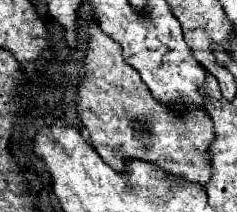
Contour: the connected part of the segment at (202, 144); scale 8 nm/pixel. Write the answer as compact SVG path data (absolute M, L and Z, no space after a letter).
M96 23L88 27L88 35L88 57L84 61L86 75L78 87L78 113L102 161L118 173L126 173L126 163L130 159L150 161L170 175L206 187L210 181L208 147L214 141L210 117L194 109L180 119L150 95L140 75L124 61L120 45L102 33Z

